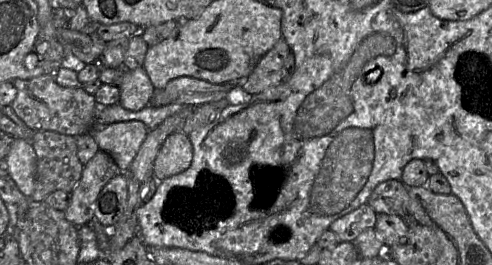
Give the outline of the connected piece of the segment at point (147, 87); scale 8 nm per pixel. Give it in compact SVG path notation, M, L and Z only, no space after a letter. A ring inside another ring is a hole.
M143 67L123 71L119 86L119 104L130 111L139 111L150 104L155 88Z

